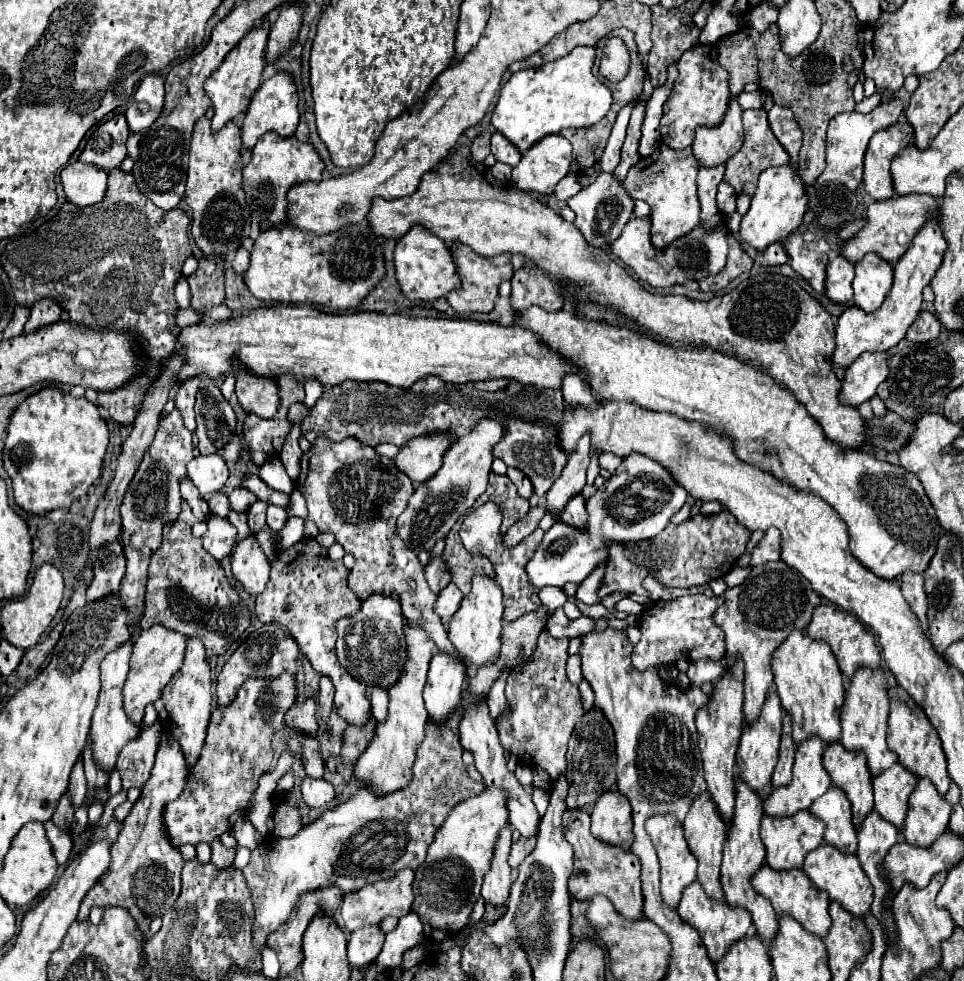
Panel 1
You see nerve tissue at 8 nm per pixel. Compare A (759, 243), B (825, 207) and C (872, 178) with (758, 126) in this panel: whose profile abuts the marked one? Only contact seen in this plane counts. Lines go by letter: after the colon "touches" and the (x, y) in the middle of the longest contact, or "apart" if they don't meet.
A: touches (763, 171)
B: apart
C: apart

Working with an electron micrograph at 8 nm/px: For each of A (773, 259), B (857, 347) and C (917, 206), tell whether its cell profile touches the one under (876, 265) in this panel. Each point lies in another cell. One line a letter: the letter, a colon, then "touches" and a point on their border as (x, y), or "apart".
A: apart
B: touches (884, 298)
C: touches (876, 255)

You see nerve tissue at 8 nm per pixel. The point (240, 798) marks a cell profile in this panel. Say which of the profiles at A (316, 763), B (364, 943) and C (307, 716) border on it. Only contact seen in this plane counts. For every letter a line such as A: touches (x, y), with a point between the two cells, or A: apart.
A: apart
B: apart
C: touches (285, 713)

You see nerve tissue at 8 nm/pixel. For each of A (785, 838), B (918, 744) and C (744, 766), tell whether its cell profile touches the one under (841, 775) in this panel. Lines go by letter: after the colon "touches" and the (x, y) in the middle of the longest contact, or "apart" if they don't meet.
A: apart
B: apart
C: apart

